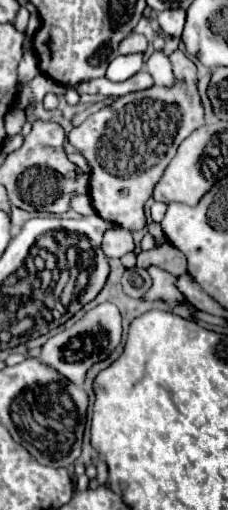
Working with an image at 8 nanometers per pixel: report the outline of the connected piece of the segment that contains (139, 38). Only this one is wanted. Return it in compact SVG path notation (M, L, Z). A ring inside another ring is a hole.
M131 33L121 45L119 45L119 53L121 55L133 55L133 53L145 53L147 51L147 39L143 35Z

